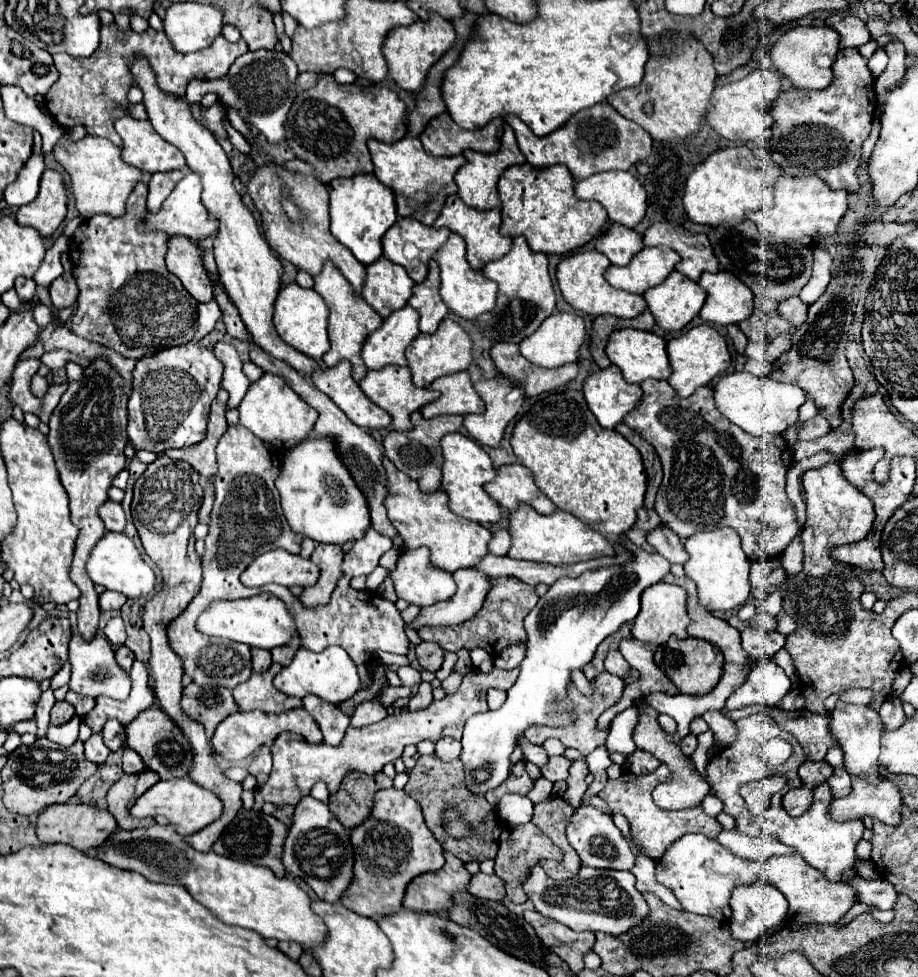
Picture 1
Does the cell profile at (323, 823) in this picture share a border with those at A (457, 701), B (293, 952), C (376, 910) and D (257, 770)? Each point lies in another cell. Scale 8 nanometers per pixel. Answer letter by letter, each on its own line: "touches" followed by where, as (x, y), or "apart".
A: touches (301, 798)
B: apart
C: touches (354, 866)
D: apart

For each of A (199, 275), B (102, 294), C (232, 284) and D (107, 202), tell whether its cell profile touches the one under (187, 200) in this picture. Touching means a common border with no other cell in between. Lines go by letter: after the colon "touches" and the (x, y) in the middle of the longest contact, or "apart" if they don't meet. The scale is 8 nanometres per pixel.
A: touches (186, 236)
B: touches (152, 230)
C: touches (203, 203)
D: apart

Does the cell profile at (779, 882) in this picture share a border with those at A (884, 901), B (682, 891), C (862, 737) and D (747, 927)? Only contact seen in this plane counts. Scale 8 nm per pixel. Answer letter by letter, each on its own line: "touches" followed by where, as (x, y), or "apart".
A: touches (853, 890)
B: touches (760, 871)
C: apart
D: touches (780, 892)

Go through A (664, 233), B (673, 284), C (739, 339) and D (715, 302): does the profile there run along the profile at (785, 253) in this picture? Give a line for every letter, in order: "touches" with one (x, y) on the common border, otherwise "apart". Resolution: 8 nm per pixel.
A: touches (709, 241)
B: apart
C: touches (743, 332)
D: touches (748, 290)

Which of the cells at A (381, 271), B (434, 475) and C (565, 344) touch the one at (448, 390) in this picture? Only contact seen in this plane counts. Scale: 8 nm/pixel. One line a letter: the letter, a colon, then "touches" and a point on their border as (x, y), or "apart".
A: apart
B: touches (439, 415)
C: apart

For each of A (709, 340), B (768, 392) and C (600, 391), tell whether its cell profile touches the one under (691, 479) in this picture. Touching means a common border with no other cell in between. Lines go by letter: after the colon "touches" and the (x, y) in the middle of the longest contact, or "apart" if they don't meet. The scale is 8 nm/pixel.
A: touches (677, 392)
B: touches (729, 419)
C: touches (637, 404)

